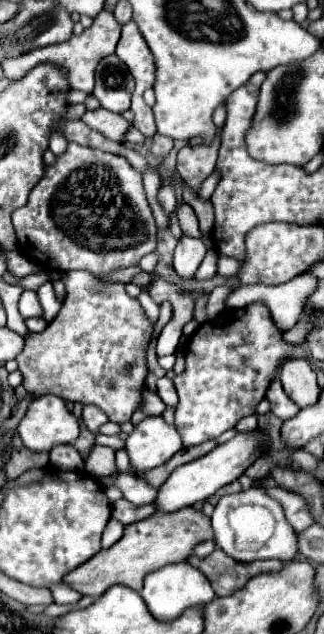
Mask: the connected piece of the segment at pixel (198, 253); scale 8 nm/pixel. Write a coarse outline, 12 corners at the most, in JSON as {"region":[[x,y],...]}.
{"region":[[184,235],[174,251],[174,269],[194,277],[206,255],[206,243]]}

